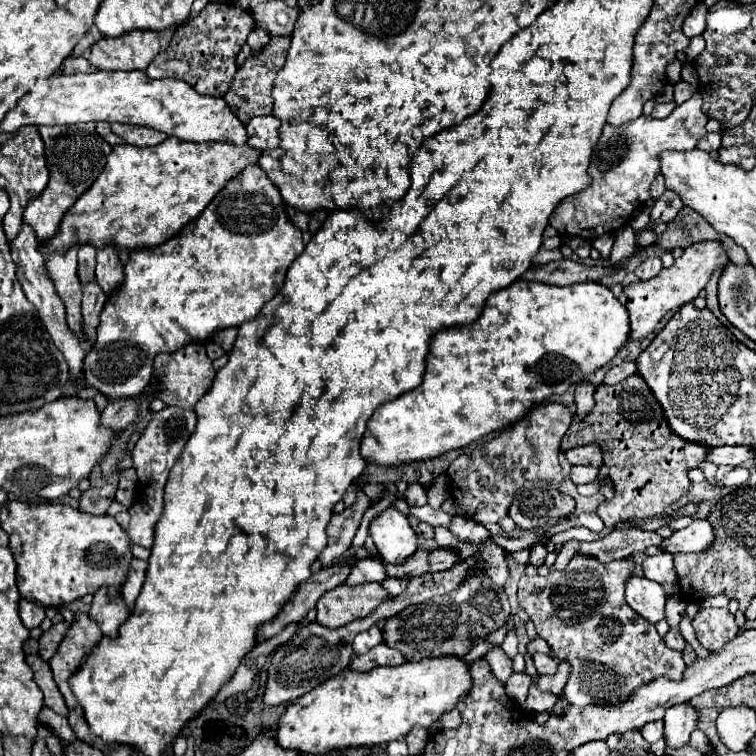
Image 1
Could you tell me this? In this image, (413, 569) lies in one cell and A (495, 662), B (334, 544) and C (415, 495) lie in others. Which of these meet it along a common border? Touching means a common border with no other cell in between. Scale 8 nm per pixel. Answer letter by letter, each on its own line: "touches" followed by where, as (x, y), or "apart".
A: apart
B: apart
C: apart

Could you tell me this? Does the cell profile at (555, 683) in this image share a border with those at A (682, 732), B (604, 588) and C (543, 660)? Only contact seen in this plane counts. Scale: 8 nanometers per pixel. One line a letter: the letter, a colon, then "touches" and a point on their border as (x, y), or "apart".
A: apart
B: touches (568, 676)
C: touches (551, 673)

